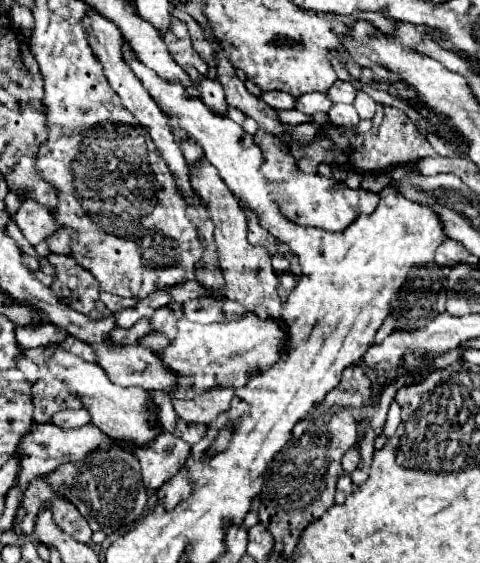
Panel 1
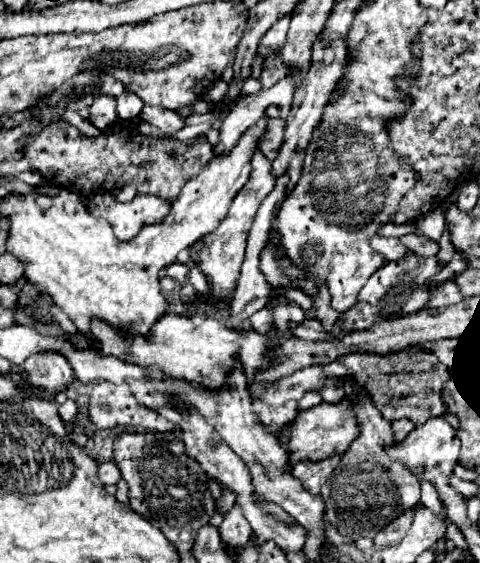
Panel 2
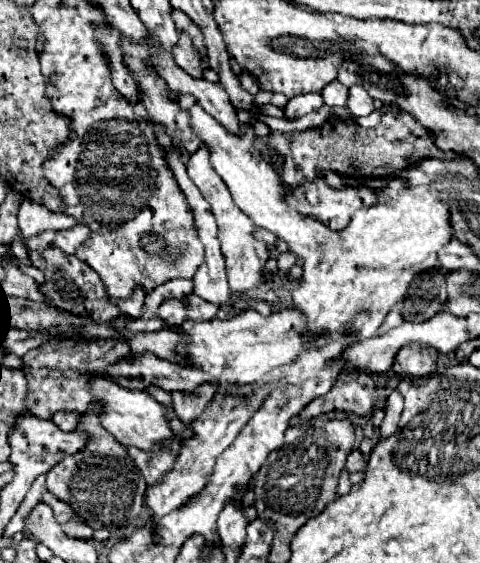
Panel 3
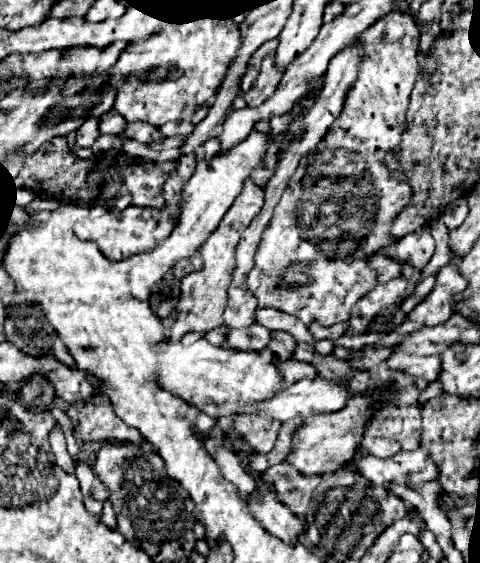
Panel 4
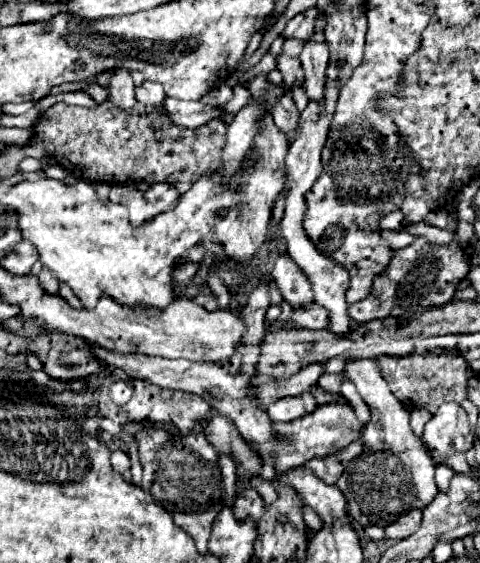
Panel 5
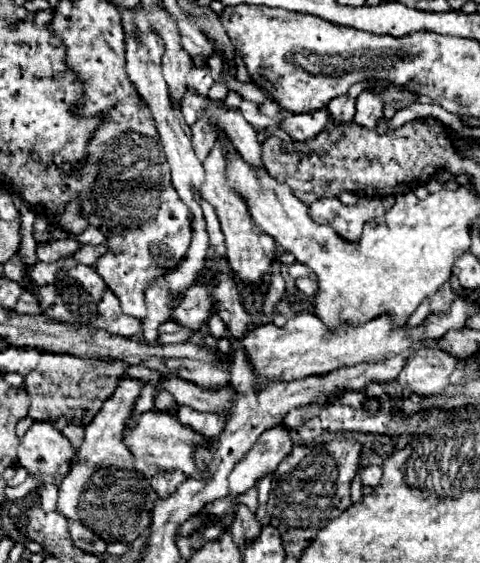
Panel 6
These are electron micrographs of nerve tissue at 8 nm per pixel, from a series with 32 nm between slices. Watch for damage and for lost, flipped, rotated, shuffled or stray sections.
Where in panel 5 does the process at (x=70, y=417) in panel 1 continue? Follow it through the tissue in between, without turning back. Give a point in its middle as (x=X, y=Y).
(x=418, y=418)

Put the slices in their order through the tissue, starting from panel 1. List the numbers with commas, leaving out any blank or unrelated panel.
1, 4, 3, 2, 6, 5

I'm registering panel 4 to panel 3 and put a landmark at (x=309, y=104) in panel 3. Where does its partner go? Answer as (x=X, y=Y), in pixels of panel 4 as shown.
(x=141, y=133)

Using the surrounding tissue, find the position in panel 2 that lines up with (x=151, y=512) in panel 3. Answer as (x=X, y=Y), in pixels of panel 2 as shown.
(x=315, y=521)

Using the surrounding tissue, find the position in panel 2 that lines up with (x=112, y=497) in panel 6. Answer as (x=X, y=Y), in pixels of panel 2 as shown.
(x=366, y=491)

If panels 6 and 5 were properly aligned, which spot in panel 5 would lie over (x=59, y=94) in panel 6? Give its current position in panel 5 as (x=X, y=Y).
(x=431, y=79)

